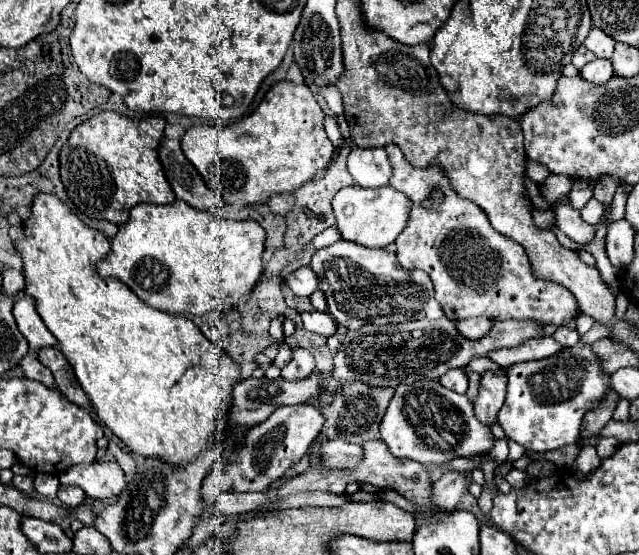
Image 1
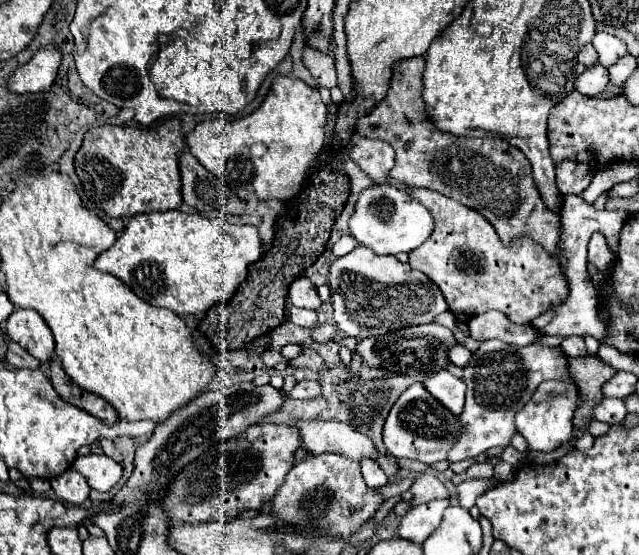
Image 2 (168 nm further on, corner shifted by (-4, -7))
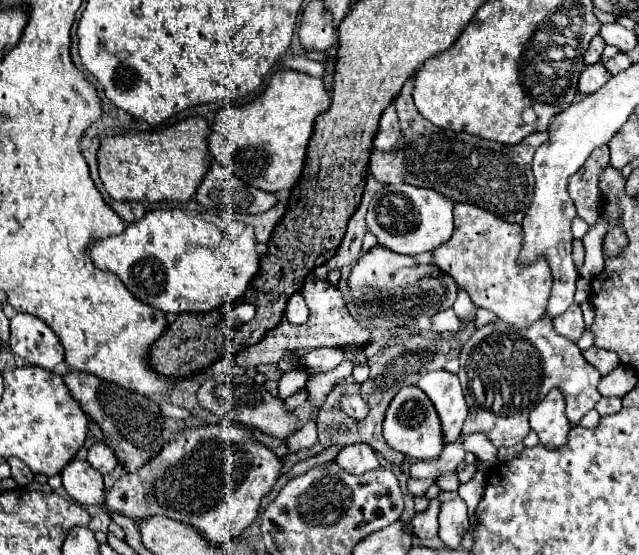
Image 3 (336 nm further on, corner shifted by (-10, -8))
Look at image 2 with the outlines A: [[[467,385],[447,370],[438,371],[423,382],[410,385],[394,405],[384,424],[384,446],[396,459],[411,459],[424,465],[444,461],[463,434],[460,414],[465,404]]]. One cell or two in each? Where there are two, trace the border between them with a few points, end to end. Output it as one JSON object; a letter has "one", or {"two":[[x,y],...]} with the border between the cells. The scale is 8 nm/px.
{"A":{"two":[[423,382],[423,386],[443,406],[446,406],[459,416]]}}

